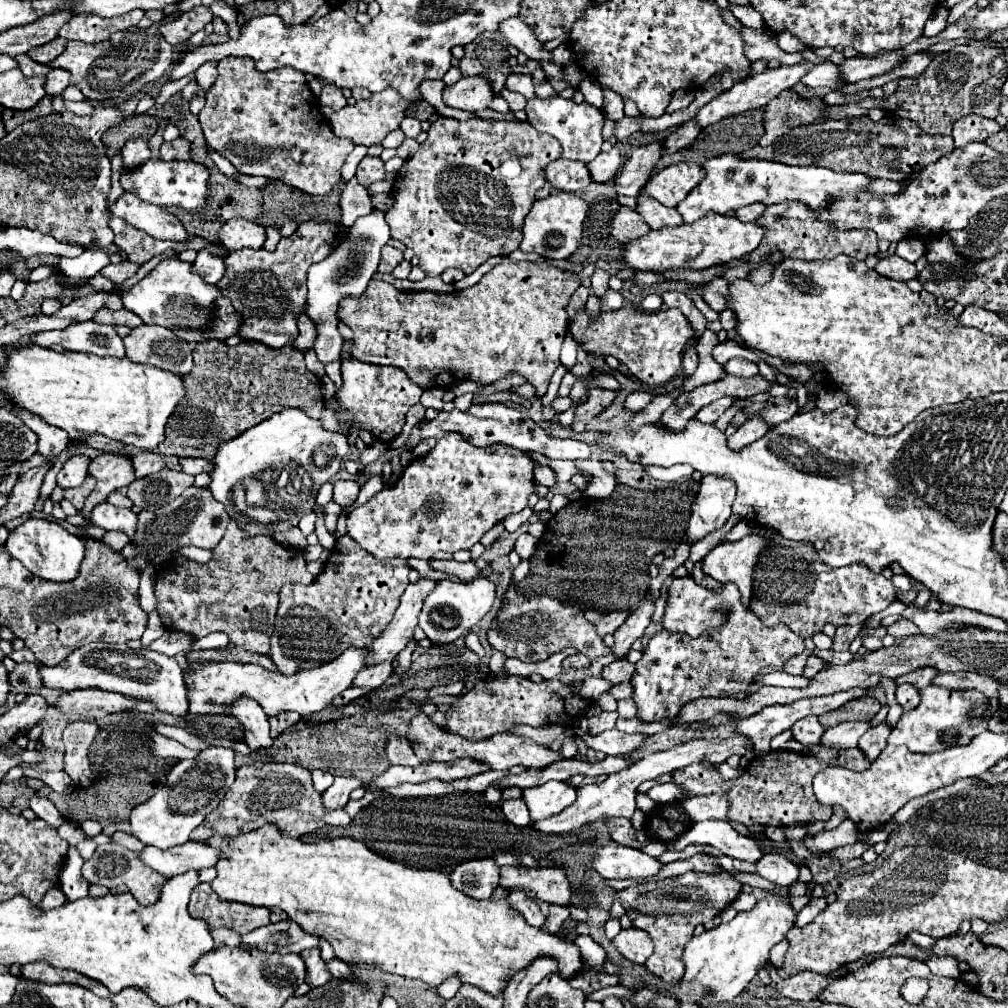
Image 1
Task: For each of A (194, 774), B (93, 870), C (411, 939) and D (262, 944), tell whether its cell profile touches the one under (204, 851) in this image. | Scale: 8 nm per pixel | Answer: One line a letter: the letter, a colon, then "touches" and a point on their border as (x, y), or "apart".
A: touches (168, 848)
B: touches (151, 867)
C: touches (216, 849)
D: apart

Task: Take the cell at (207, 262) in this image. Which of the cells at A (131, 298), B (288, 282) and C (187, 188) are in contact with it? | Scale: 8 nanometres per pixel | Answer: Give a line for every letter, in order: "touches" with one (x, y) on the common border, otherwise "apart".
A: touches (201, 277)
B: touches (224, 272)
C: apart

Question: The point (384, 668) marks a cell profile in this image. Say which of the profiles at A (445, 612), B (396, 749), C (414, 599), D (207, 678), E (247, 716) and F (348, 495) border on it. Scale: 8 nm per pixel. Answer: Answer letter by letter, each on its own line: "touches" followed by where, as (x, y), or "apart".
A: apart
B: apart
C: touches (379, 663)
D: touches (356, 675)
E: apart
F: apart

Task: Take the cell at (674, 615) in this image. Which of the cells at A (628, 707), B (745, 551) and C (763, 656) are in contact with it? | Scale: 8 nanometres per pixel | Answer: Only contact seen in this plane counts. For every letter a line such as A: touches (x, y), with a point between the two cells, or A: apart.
A: apart
B: touches (736, 587)
C: touches (707, 629)

